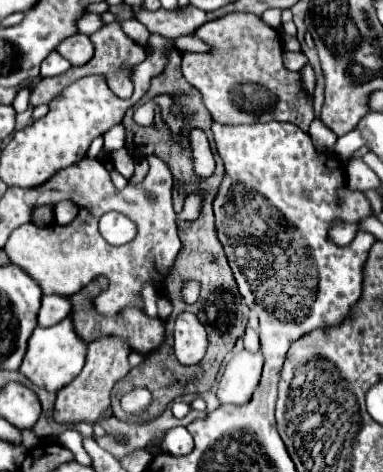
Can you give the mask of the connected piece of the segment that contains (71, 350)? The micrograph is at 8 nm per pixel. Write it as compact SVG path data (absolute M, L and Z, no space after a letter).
M64 318L60 324L50 328L36 328L28 340L28 350L20 372L38 388L46 388L48 392L58 392L66 384L70 384L82 370L86 358L86 344L76 336L72 328L72 318Z

